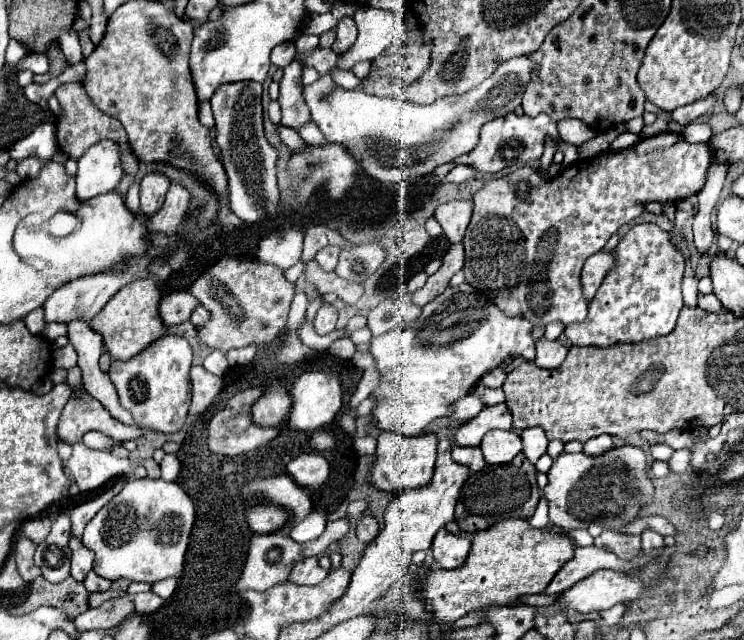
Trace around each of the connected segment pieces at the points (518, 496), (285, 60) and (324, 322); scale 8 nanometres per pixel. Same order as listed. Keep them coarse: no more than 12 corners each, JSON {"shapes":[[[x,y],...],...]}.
{"shapes":[[[522,453],[470,473],[456,523],[478,533],[540,501]],[[280,43],[272,51],[272,63],[286,67],[294,59],[294,43]],[[324,303],[314,319],[320,335],[334,331],[338,309]]]}

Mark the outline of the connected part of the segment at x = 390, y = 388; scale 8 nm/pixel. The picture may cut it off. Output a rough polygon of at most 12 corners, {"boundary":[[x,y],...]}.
{"boundary":[[470,283],[372,339],[380,431],[418,437],[532,323]]}

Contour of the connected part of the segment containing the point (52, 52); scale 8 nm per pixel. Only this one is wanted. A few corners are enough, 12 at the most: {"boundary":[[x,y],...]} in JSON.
{"boundary":[[51,45],[46,56],[49,72],[34,75],[34,83],[47,83],[69,66],[58,45]]}

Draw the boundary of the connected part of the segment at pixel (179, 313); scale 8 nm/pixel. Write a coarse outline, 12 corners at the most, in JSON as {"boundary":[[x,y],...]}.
{"boundary":[[188,291],[162,297],[160,317],[164,327],[190,319],[198,305]]}

